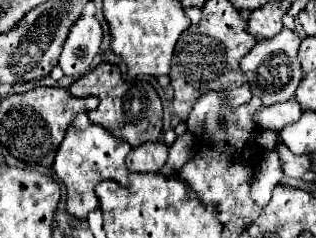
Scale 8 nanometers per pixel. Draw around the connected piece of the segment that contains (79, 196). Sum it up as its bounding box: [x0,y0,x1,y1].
[53,112,131,218]

